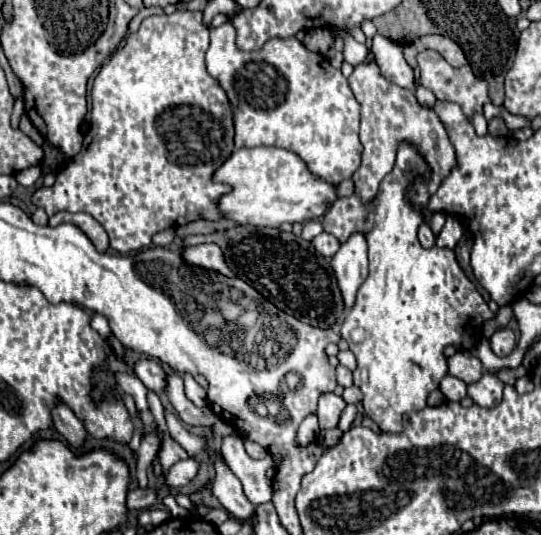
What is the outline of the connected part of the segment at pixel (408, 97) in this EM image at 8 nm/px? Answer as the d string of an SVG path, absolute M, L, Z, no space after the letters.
M364 62L364 64L354 66L354 72L350 74L348 82L350 82L350 88L352 88L356 100L362 106L360 142L364 146L364 154L362 154L360 168L352 176L352 180L356 184L356 194L362 198L362 202L374 200L382 178L394 168L398 142L406 140L406 142L418 146L420 154L426 158L426 162L432 168L428 180L420 178L418 184L410 186L410 190L408 190L408 198L424 210L424 216L428 220L432 216L432 212L426 210L426 198L430 198L430 194L434 194L434 190L438 188L438 182L442 182L442 174L446 174L446 170L450 170L450 166L454 166L454 148L450 146L450 140L446 138L446 130L444 130L442 122L438 120L438 116L434 114L432 108L424 108L418 104L414 92L394 86L392 82L386 82L386 78L382 78L382 74L378 74L376 62Z

